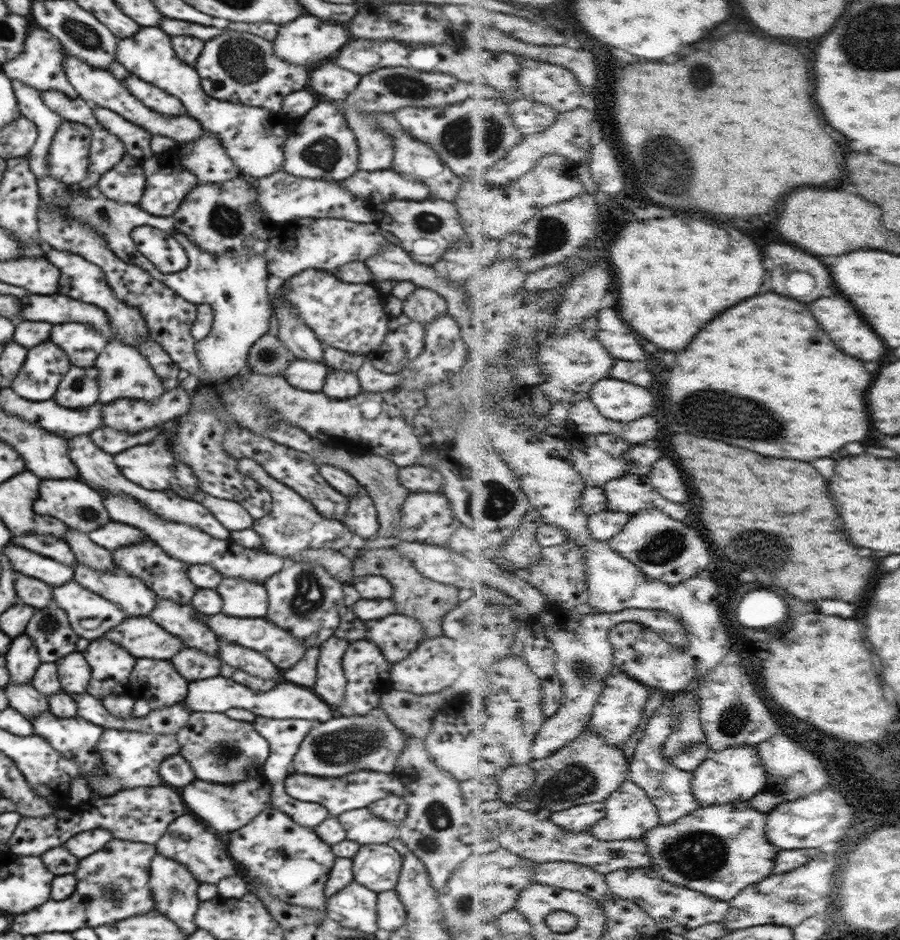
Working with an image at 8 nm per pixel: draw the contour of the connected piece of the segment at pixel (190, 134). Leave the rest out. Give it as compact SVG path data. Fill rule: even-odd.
M64 50L64 70L66 70L66 76L73 86L73 92L76 96L89 101L91 104L116 112L126 120L141 126L153 136L167 136L178 143L187 143L202 135L211 134L202 128L202 124L198 120L194 120L187 114L173 117L152 111L142 101L133 97L130 91L110 71L90 66L66 50Z

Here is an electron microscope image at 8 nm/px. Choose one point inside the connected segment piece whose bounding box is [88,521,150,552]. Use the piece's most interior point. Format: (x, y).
(112, 535)

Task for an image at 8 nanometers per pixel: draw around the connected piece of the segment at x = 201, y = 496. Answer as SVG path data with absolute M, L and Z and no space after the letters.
M199 489L193 499L210 509L218 521L229 531L244 530L253 525L254 520L250 513L238 502L216 498Z

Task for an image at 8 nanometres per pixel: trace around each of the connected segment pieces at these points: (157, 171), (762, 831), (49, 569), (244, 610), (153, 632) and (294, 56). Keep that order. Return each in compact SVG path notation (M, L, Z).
M175 146L164 152L153 153L150 159L143 160L143 172L146 180L146 187L138 204L145 212L154 216L173 216L184 198L200 183L196 176L183 168L182 154Z
M734 801L698 808L698 811L676 820L674 824L660 824L647 832L654 865L664 879L690 887L720 900L734 900L742 890L766 880L775 872L780 847L768 836L767 812L756 808L754 801Z
M11 546L4 552L10 557L15 571L42 582L51 587L62 586L75 578L75 570L70 565L58 562L53 558L44 558L22 546Z
M224 577L216 587L222 597L221 612L241 619L264 618L268 612L268 593L258 581Z
M144 616L128 617L126 620L106 632L105 640L124 646L127 652L136 658L150 658L152 660L171 660L184 648L184 642L164 632L159 624Z
M303 14L296 20L279 25L278 34L272 43L274 52L284 61L308 68L308 64L314 62L321 64L324 58L330 60L330 56L333 58L334 54L350 40L352 40L350 32L344 24L328 24L314 15Z

